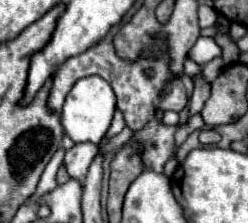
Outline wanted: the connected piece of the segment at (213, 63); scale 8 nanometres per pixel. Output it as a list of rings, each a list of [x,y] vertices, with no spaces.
[[[215,57],[215,59],[211,59],[209,63],[203,65],[203,77],[211,83],[221,73],[221,69],[223,69],[223,59],[221,57]]]

